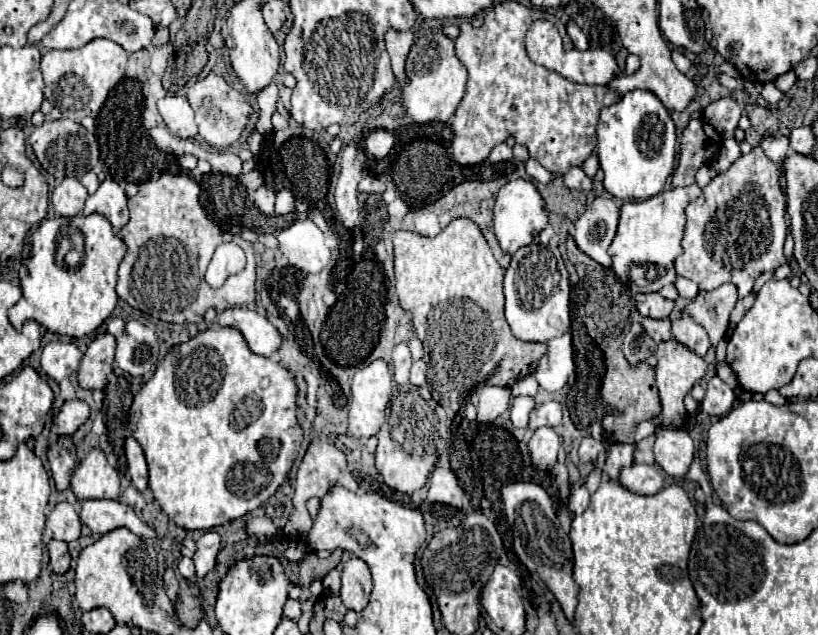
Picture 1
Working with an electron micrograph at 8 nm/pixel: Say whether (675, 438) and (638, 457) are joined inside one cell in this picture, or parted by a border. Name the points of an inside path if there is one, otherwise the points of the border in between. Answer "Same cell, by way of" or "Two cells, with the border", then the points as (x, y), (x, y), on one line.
Two cells, with the border (654, 434), (655, 442), (653, 447), (653, 453), (655, 464)

